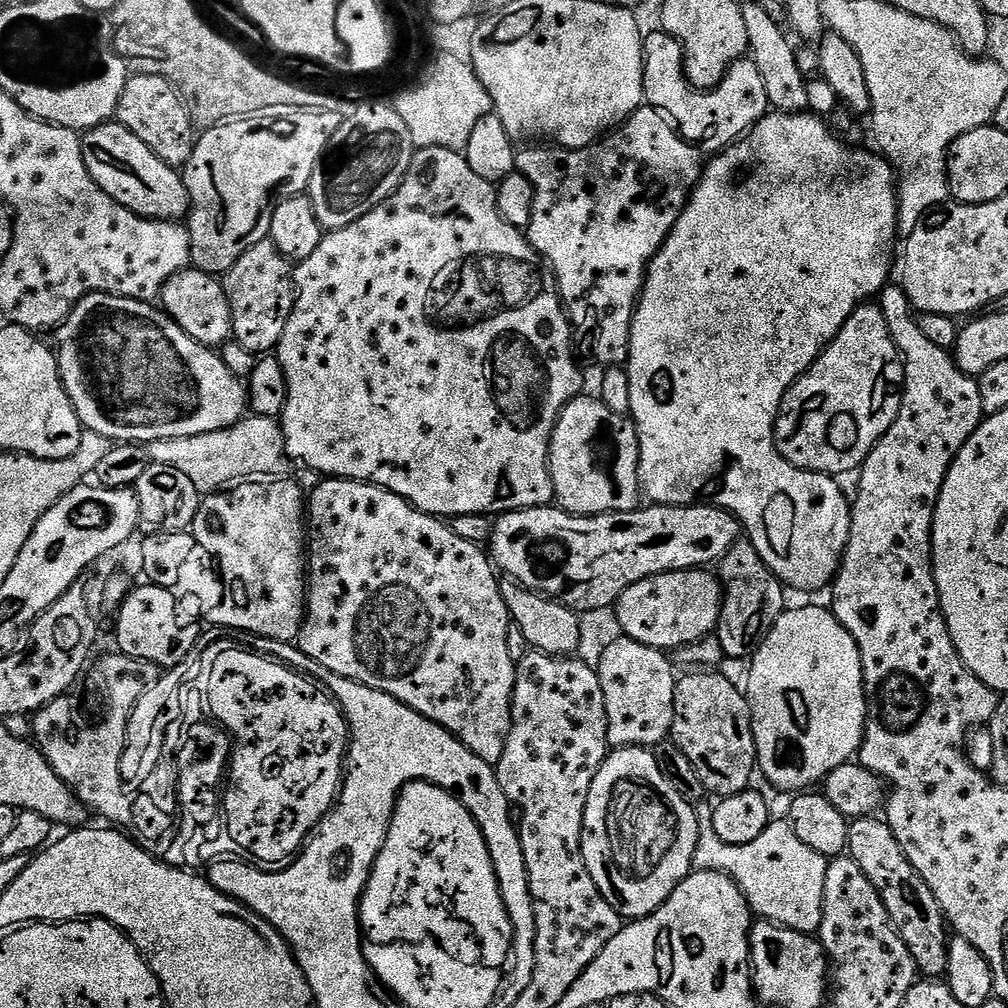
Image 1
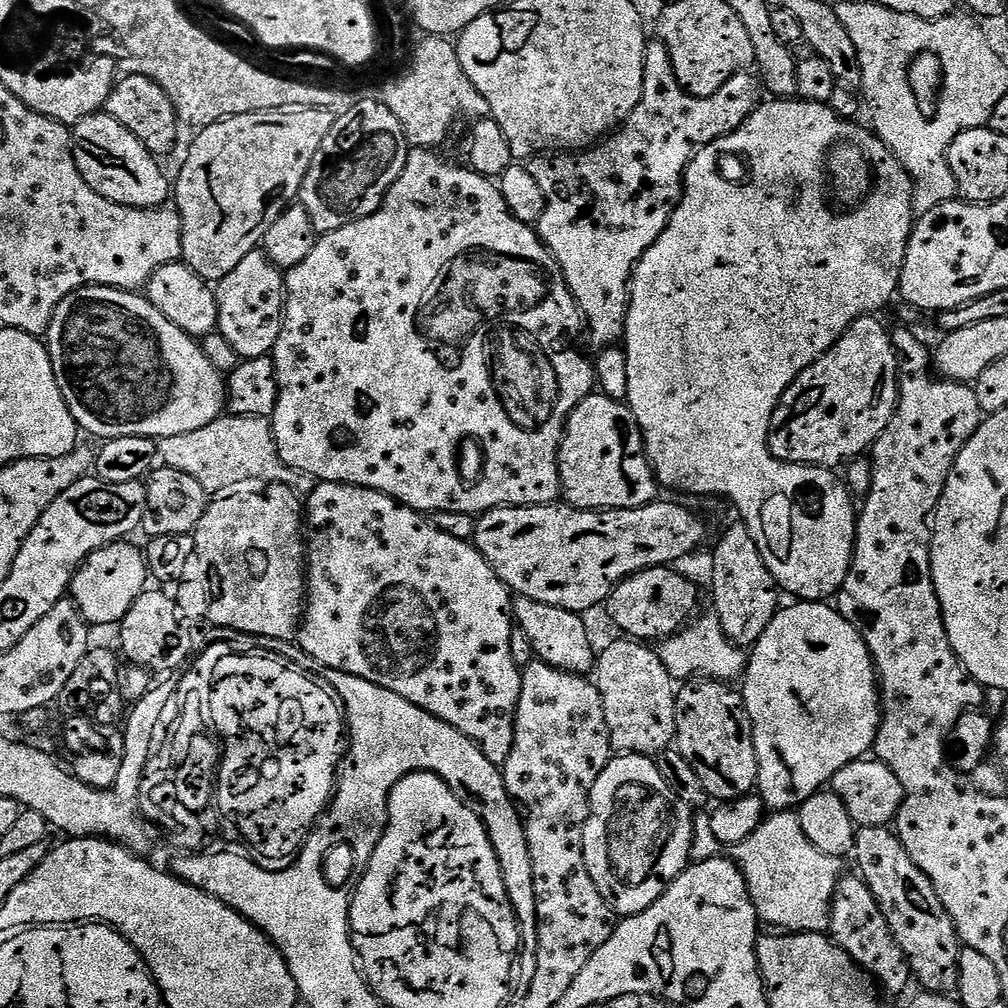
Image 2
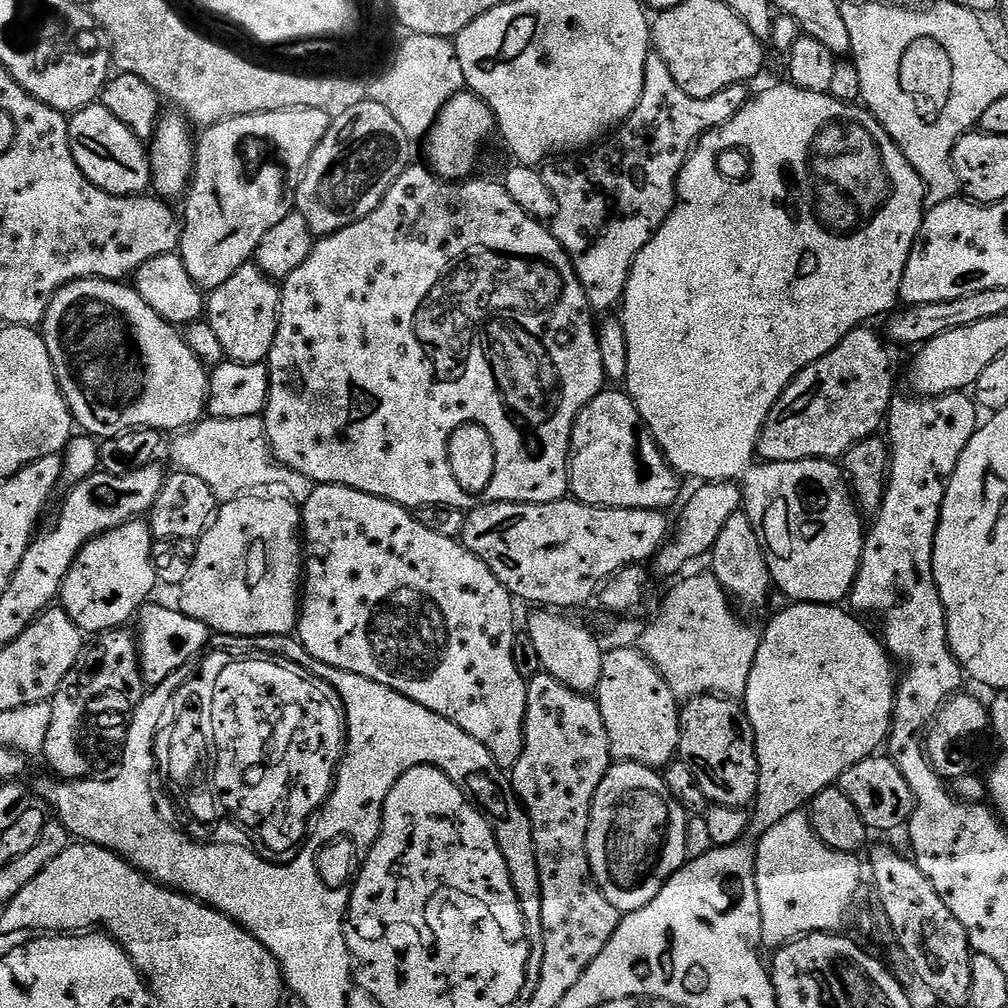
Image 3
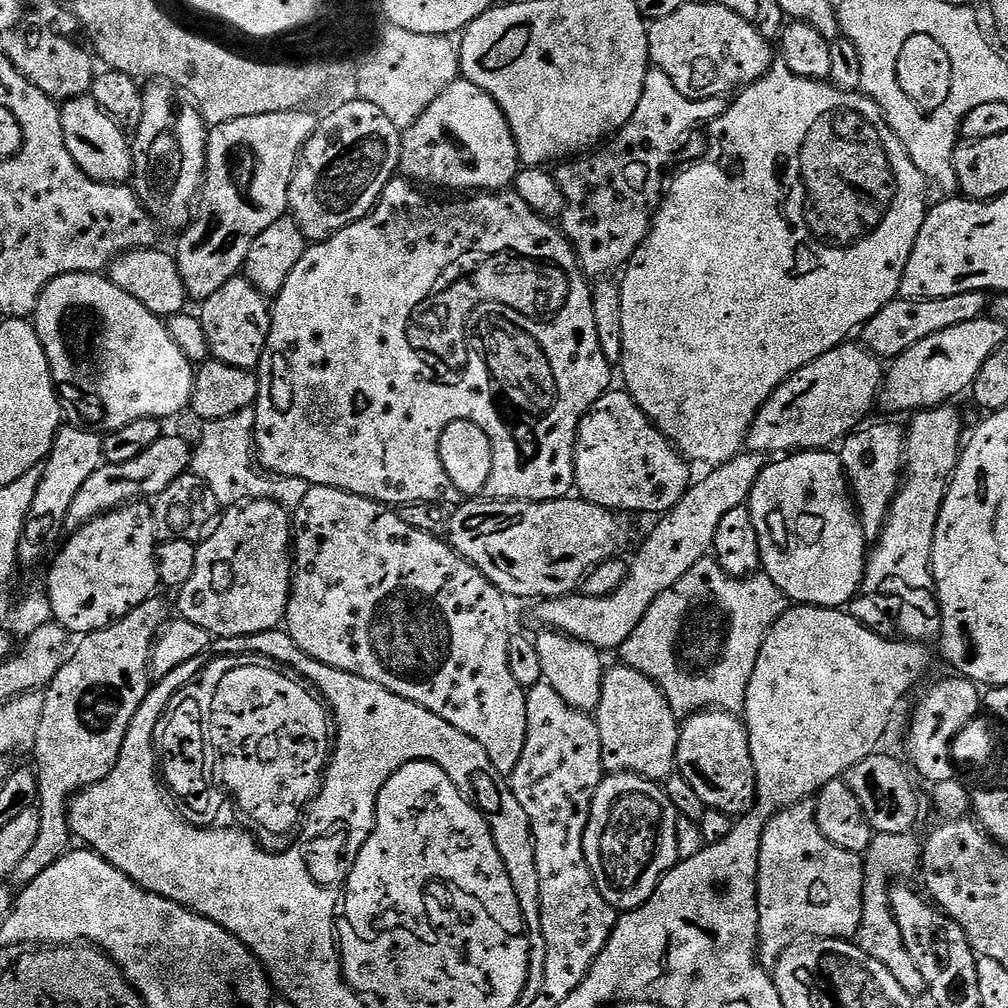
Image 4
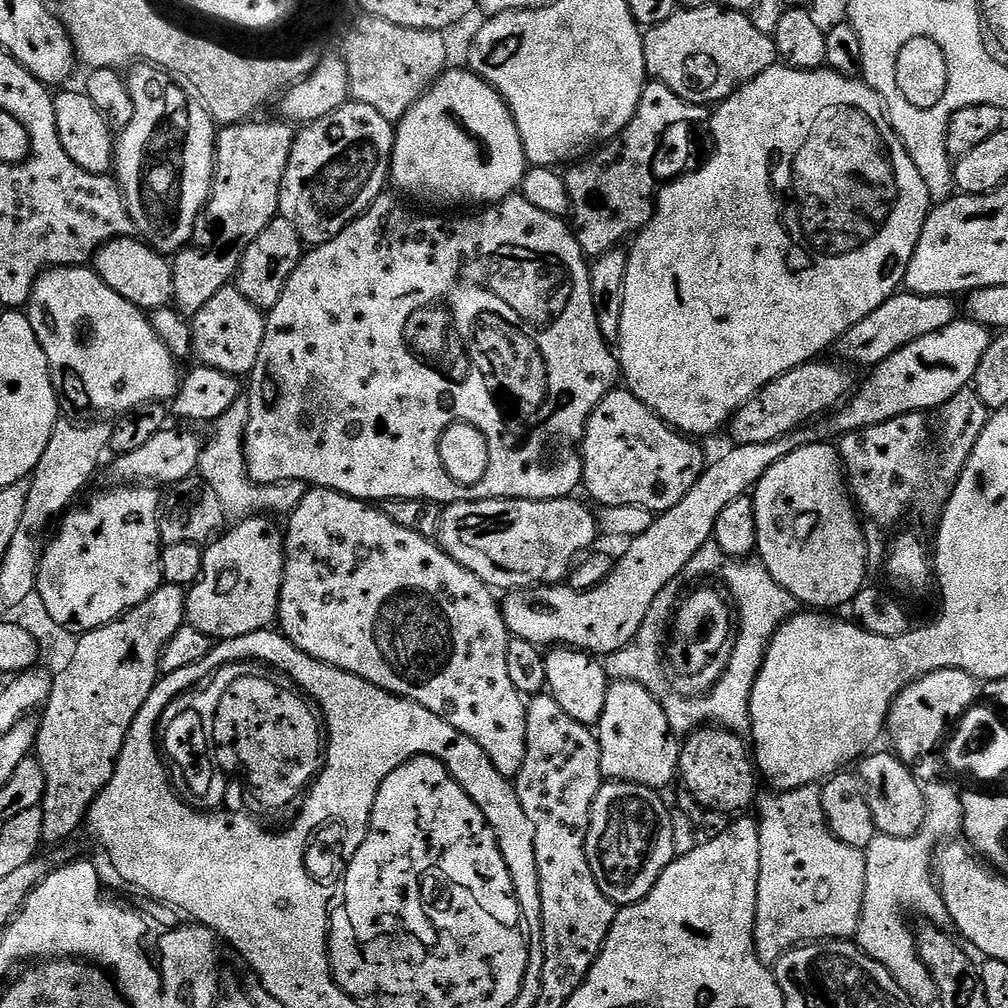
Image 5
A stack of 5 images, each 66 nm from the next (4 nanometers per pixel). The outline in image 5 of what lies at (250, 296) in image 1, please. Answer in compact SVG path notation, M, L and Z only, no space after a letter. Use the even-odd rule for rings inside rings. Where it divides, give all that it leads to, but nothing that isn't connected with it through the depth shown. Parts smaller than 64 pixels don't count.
M235 286L218 290L218 294L214 294L214 298L210 298L210 302L206 302L206 306L202 306L202 310L198 310L196 315L191 317L192 356L200 359L197 361L203 367L222 370L237 378L247 377L258 362L258 350L262 350L265 319L265 313L256 308L254 302L250 302L250 298L246 298L246 294L242 294Z

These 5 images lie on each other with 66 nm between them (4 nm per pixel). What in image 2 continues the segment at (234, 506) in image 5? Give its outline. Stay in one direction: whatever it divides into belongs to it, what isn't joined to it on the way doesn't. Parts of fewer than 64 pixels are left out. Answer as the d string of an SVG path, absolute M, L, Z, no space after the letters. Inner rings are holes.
M225 414L219 420L202 426L202 430L190 430L190 434L171 436L163 445L162 460L182 474L190 474L198 486L209 494L224 494L239 489L247 480L264 480L293 488L301 498L309 496L317 486L317 480L305 472L295 472L278 454L272 425L262 416L233 416Z

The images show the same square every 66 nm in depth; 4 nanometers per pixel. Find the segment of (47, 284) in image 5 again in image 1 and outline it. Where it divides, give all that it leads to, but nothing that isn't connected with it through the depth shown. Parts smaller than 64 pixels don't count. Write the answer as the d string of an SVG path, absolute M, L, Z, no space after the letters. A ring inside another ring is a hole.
M92 292L76 301L76 305L70 310L68 317L55 329L54 335L60 343L58 347L58 359L60 361L60 377L64 382L64 389L70 398L74 410L78 414L81 425L87 431L102 434L113 442L139 442L145 446L152 446L152 443L166 440L177 440L178 438L190 438L198 434L210 434L214 430L226 430L245 419L250 408L250 397L247 387L242 383L241 377L235 376L230 369L222 362L222 358L213 349L199 344L182 326L178 326L168 317L168 313L159 307L143 300L126 298L125 296L111 296L105 292Z

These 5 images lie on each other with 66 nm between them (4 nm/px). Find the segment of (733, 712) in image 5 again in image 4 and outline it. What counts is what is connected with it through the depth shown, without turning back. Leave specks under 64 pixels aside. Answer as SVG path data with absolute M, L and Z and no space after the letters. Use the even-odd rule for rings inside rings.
M706 555L694 566L694 570L690 570L690 574L686 574L686 578L674 582L674 586L670 586L670 590L662 590L662 594L658 594L658 598L654 598L650 610L646 610L642 622L638 622L637 628L634 629L634 634L630 634L630 638L626 638L624 645L619 648L618 656L624 659L621 661L627 667L646 674L660 687L666 702L670 702L677 717L687 718L696 712L710 708L740 714L744 711L746 690L750 686L750 674L754 674L754 666L758 662L762 642L774 626L774 622L778 622L778 618L782 618L782 614L787 612L789 607L788 596L769 576L763 574L753 574L743 578L731 576L726 574L726 570L722 570L722 566L716 559L711 555ZM707 599L712 600L718 606L724 604L725 608L728 608L728 612L732 612L732 638L728 643L728 653L723 654L713 671L707 672L707 675L700 675L699 678L690 678L689 675L680 672L678 668L680 661L678 645L682 633L682 622L686 616L693 615L699 604Z

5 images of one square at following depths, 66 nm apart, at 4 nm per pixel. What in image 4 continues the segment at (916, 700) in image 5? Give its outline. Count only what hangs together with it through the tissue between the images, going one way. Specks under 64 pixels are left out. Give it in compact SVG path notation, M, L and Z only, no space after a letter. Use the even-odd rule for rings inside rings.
M956 674L953 680L940 680L920 700L908 728L908 752L917 772L928 786L957 779L957 761L951 750L956 735L982 712L982 692L971 680Z

